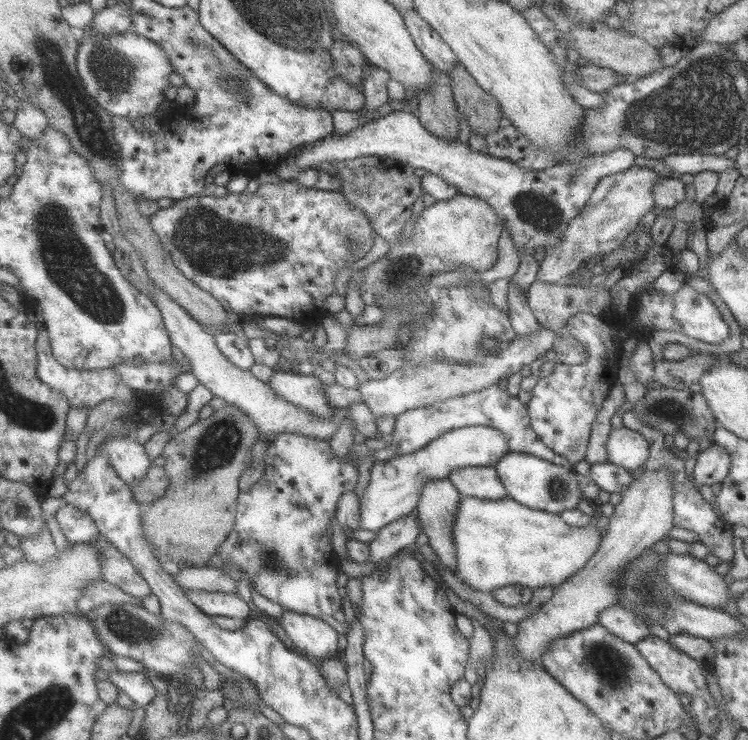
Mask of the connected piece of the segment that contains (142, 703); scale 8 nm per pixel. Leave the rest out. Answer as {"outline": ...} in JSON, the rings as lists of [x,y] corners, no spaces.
{"outline":[[[120,672],[108,674],[108,680],[116,684],[134,702],[136,708],[146,707],[157,697],[157,690],[151,680],[143,673]]]}

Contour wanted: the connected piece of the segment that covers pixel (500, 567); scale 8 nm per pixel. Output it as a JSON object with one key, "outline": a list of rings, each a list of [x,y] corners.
{"outline":[[[463,495],[453,525],[459,578],[475,591],[492,592],[497,588],[515,584],[533,591],[543,586],[555,590],[565,579],[583,568],[587,560],[597,551],[605,530],[598,530],[595,527],[597,519],[591,518],[590,524],[574,527],[565,524],[558,514],[527,508],[508,496],[497,500],[485,500]]]}

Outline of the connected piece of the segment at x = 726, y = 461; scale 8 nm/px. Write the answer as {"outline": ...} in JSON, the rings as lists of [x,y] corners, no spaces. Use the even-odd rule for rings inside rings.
{"outline":[[[711,444],[700,451],[692,473],[695,488],[699,488],[702,484],[710,486],[715,482],[721,483],[729,466],[731,466],[731,459],[729,459],[727,451],[723,451],[719,445]]]}

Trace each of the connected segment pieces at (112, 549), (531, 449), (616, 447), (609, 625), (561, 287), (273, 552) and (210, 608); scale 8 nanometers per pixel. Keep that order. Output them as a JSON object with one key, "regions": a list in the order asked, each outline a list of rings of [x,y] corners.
{"regions":[[[[99,535],[92,542],[98,544],[100,549],[104,581],[140,600],[153,594],[151,586],[137,571],[132,561],[124,556],[105,536]]],[[[496,384],[479,392],[457,395],[457,397],[441,400],[433,405],[407,410],[407,412],[399,414],[392,421],[390,429],[393,431],[393,435],[389,439],[389,447],[398,451],[398,454],[399,452],[403,455],[411,454],[425,448],[433,440],[439,439],[439,436],[445,435],[445,432],[479,425],[499,430],[508,441],[508,448],[511,452],[529,453],[550,463],[574,470],[573,463],[559,454],[555,454],[536,435],[529,422],[527,404],[521,403],[519,399],[514,397],[513,392],[509,392],[509,388],[499,388]]],[[[626,427],[611,429],[606,442],[607,461],[633,471],[649,457],[649,442],[642,434]]],[[[617,605],[601,610],[597,616],[597,623],[605,627],[611,634],[631,644],[650,635],[643,618],[637,618],[633,612]]],[[[601,276],[589,283],[565,285],[563,283],[547,283],[547,281],[533,281],[526,292],[527,306],[535,314],[536,322],[548,330],[552,330],[557,336],[562,335],[564,325],[569,317],[577,312],[602,316],[604,308],[611,302],[609,291],[601,283]]],[[[291,432],[278,433],[275,436],[275,439],[269,443],[264,452],[264,462],[264,475],[255,484],[252,484],[252,487],[248,491],[240,493],[236,526],[232,534],[228,537],[228,540],[225,540],[225,543],[219,548],[218,558],[221,559],[220,563],[222,563],[222,560],[228,561],[238,567],[241,573],[245,573],[245,579],[249,581],[250,586],[254,587],[259,595],[273,603],[278,603],[284,610],[316,616],[333,625],[333,628],[336,628],[339,634],[347,635],[350,632],[350,624],[347,620],[347,614],[344,612],[344,600],[341,599],[339,586],[337,585],[342,559],[335,554],[333,536],[331,536],[329,525],[333,517],[337,518],[337,509],[339,508],[339,499],[341,499],[341,496],[349,491],[356,490],[356,486],[360,481],[360,462],[357,460],[352,461],[348,456],[345,456],[345,458],[335,456],[330,441],[317,440],[317,438]]],[[[188,591],[188,598],[205,614],[228,616],[244,623],[251,616],[251,606],[238,594],[213,593],[206,591]]]]}

